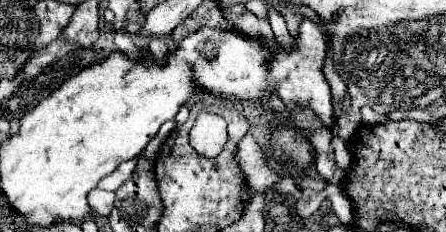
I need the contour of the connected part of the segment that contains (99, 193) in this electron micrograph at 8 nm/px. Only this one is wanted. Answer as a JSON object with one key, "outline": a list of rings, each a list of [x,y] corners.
{"outline":[[[93,190],[91,194],[89,194],[89,204],[91,204],[91,208],[97,212],[97,214],[101,214],[101,216],[109,216],[111,214],[111,210],[113,210],[113,202],[115,202],[115,194],[111,192],[111,194],[103,194],[103,190]]]}

